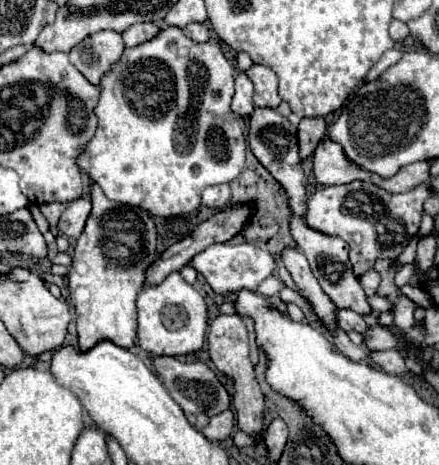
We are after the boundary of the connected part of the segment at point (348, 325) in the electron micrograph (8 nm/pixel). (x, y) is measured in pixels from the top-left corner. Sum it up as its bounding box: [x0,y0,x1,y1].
[336,309,368,333]

